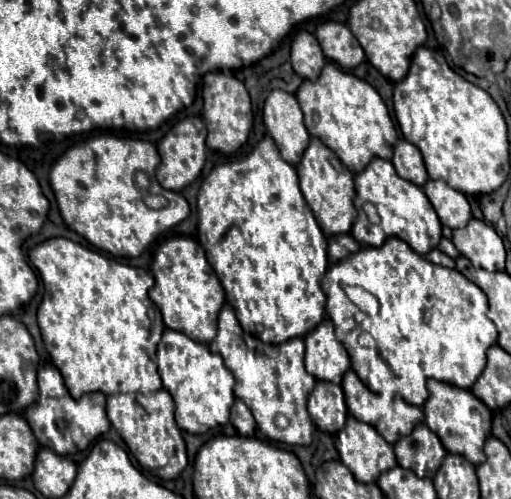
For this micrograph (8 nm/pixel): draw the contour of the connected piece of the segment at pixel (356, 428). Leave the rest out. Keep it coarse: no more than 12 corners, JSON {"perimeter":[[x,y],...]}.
{"perimeter":[[348,417],[340,461],[374,483],[396,465],[392,445],[372,425]]}

